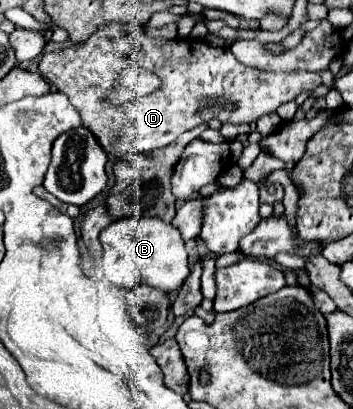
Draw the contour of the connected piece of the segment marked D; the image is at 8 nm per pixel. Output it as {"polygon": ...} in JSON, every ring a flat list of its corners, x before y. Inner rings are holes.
{"polygon":[[120,22,102,24,100,30,96,30,82,46,46,52,38,64,38,70,46,82,54,84,62,94,68,96,72,106,78,108,78,112,82,114,82,124,100,140,102,148,108,154,112,154,110,150,116,150,116,148,120,152,125,151,132,155,164,148,170,142,174,142,180,134,184,134,186,130,192,130,194,126,200,126,200,124,208,122,210,118,220,118,220,122,230,122,230,124,250,124,250,122,256,122,264,114,276,112,278,106,282,106,290,100,296,100,298,94,302,94,306,90,314,90,322,84,320,74,316,74,316,72,304,72,304,70,266,72,266,70,258,70,258,68,244,66,242,62,238,62,230,50,212,48,204,40,152,38,152,36,142,34,138,28,134,28,134,26,126,28,126,24,120,24],[124,64,138,64,142,68,138,68,138,66,124,68],[108,88,112,88,112,90,106,96,106,102,116,104,116,106,124,104,124,108,112,108,112,106,102,102,104,92,108,92],[130,100,138,100,138,102,126,104]]}

